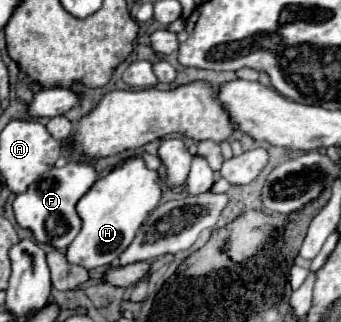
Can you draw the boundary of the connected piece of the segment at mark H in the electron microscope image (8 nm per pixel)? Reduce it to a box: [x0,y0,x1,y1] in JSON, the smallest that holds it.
[67,159,159,269]

